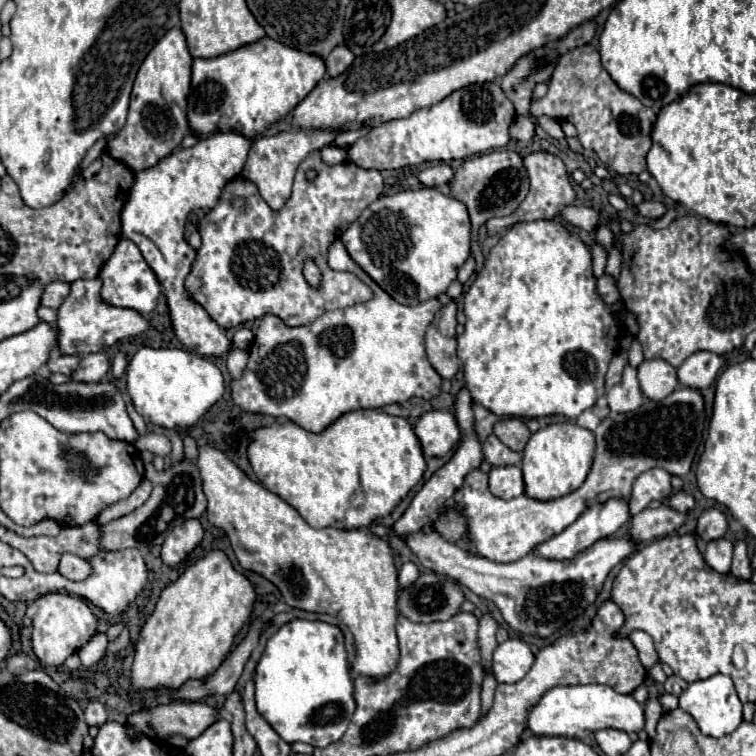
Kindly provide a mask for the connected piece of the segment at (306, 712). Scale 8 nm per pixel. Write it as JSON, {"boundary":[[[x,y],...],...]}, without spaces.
{"boundary":[[[291,620],[283,624],[275,634],[269,636],[265,652],[257,664],[257,678],[255,678],[255,700],[259,714],[273,726],[273,730],[289,744],[293,742],[307,742],[311,746],[327,746],[337,742],[357,708],[353,698],[353,682],[349,674],[349,660],[345,652],[343,632],[337,626],[319,620]]]}

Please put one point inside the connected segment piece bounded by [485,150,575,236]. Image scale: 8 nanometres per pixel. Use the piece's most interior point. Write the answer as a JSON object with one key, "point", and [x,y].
{"point":[551,191]}

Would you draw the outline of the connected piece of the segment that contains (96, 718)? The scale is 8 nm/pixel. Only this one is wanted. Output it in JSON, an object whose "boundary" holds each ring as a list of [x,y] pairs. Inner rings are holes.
{"boundary":[[[93,700],[89,702],[89,706],[85,708],[85,720],[89,726],[103,726],[107,722],[107,710],[101,702]]]}

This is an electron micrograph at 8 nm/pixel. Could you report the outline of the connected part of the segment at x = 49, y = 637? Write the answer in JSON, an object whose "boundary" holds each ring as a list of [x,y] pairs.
{"boundary":[[[65,592],[45,594],[37,598],[27,606],[25,614],[33,622],[33,652],[47,666],[61,666],[67,660],[67,656],[83,648],[97,632],[97,620],[91,614],[87,602]]]}

